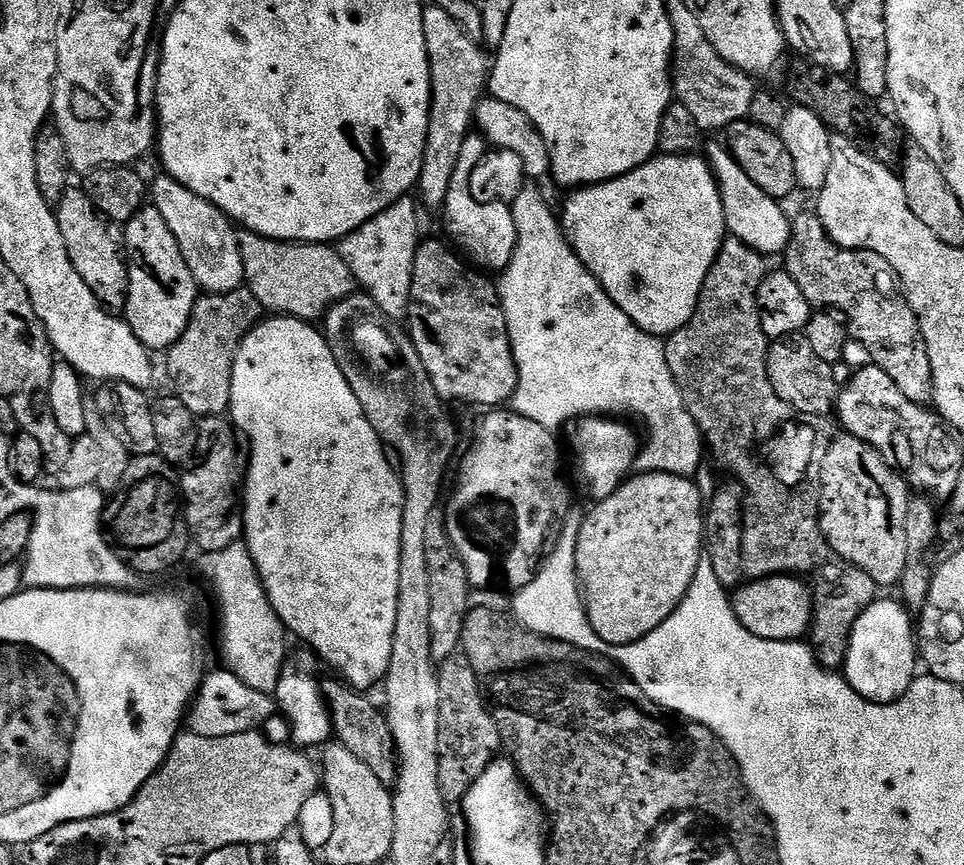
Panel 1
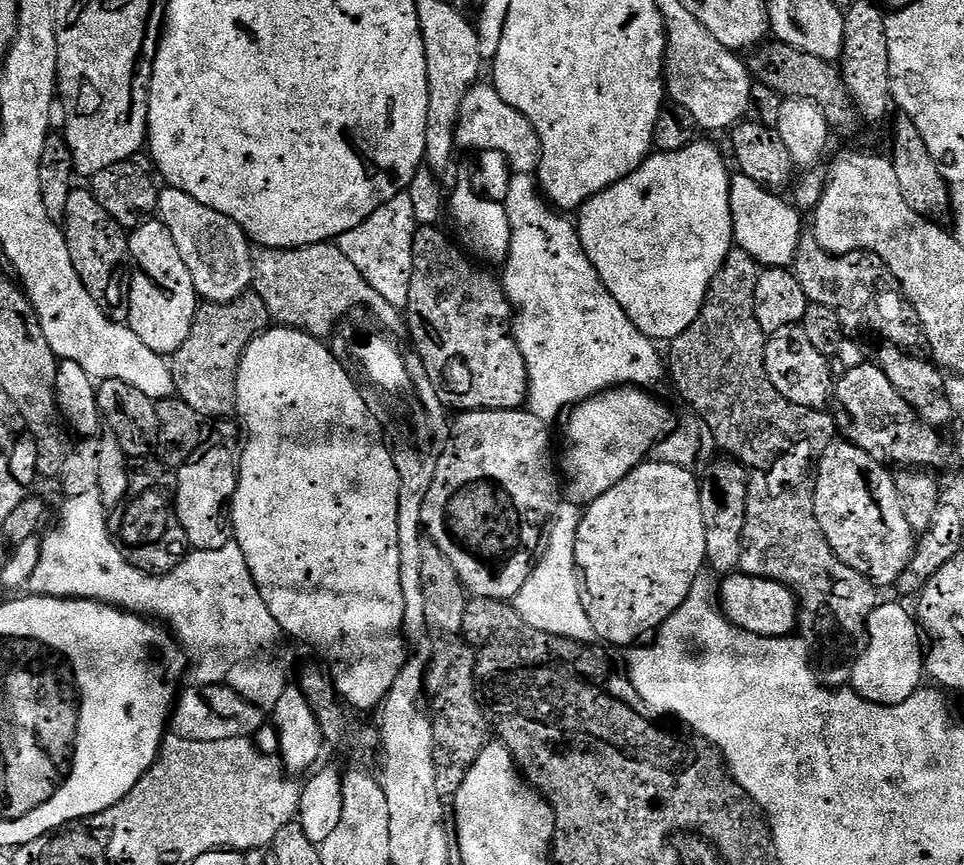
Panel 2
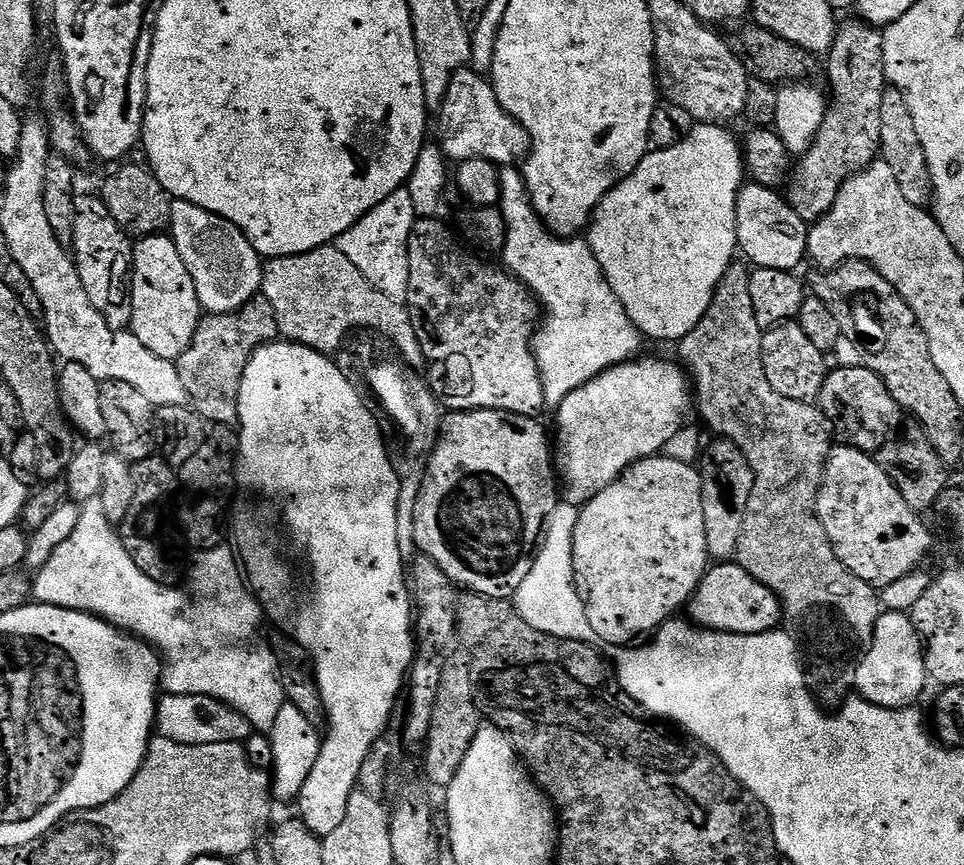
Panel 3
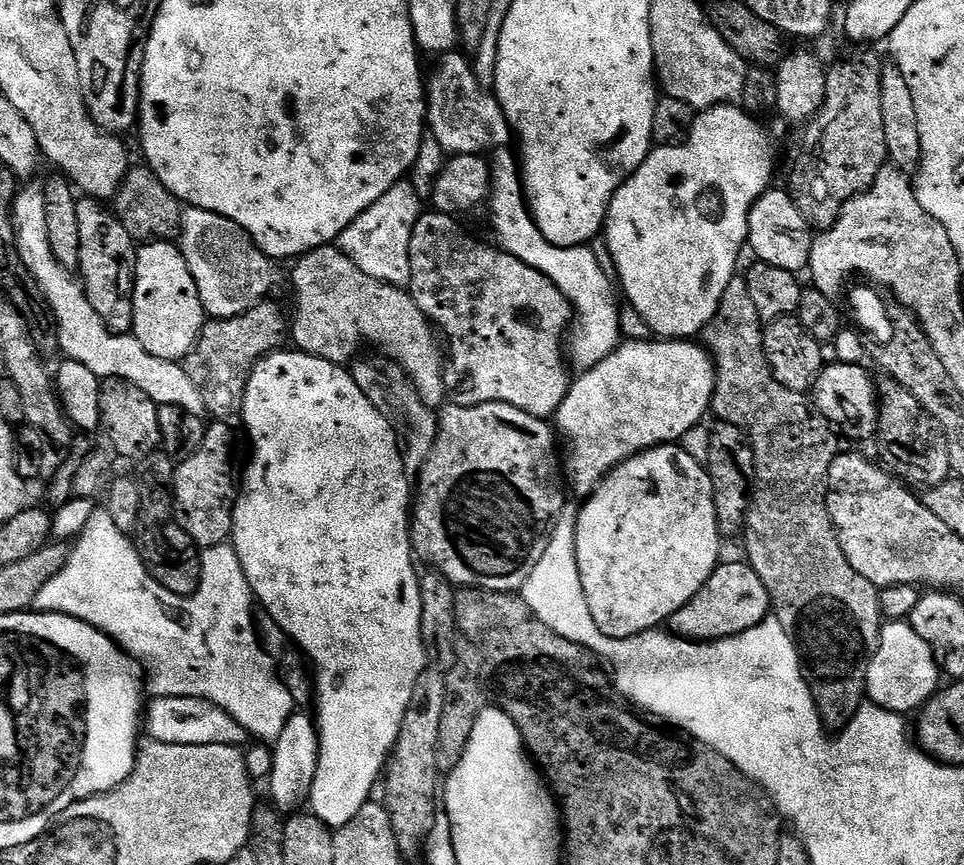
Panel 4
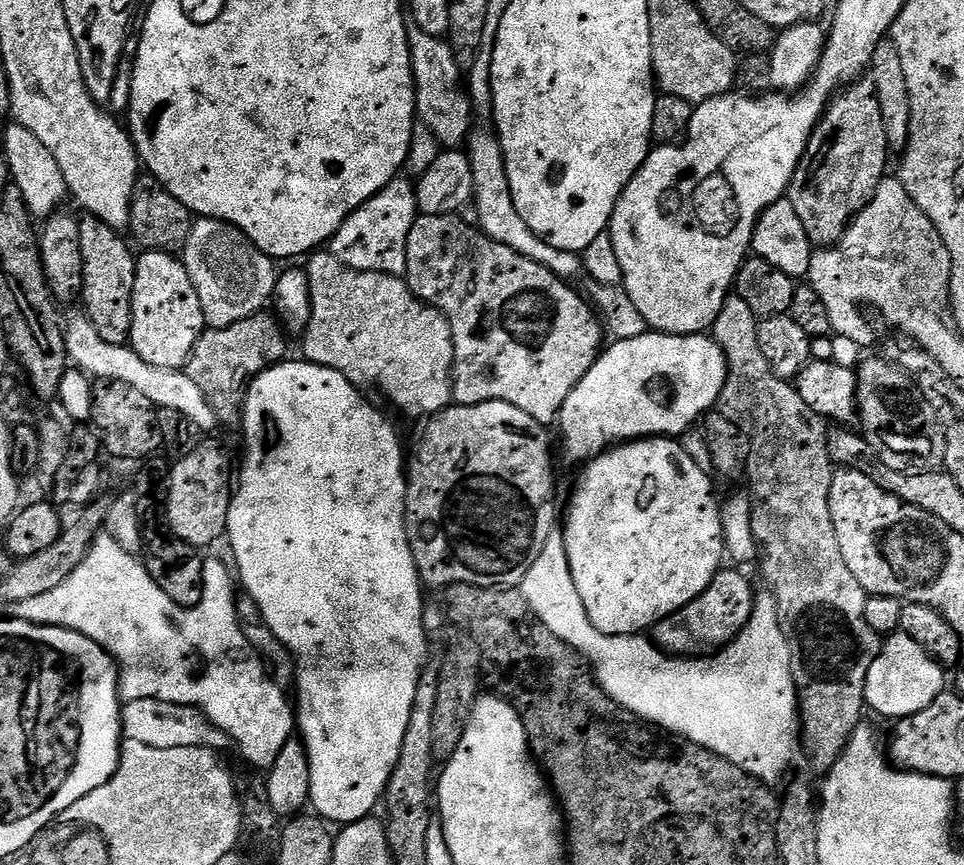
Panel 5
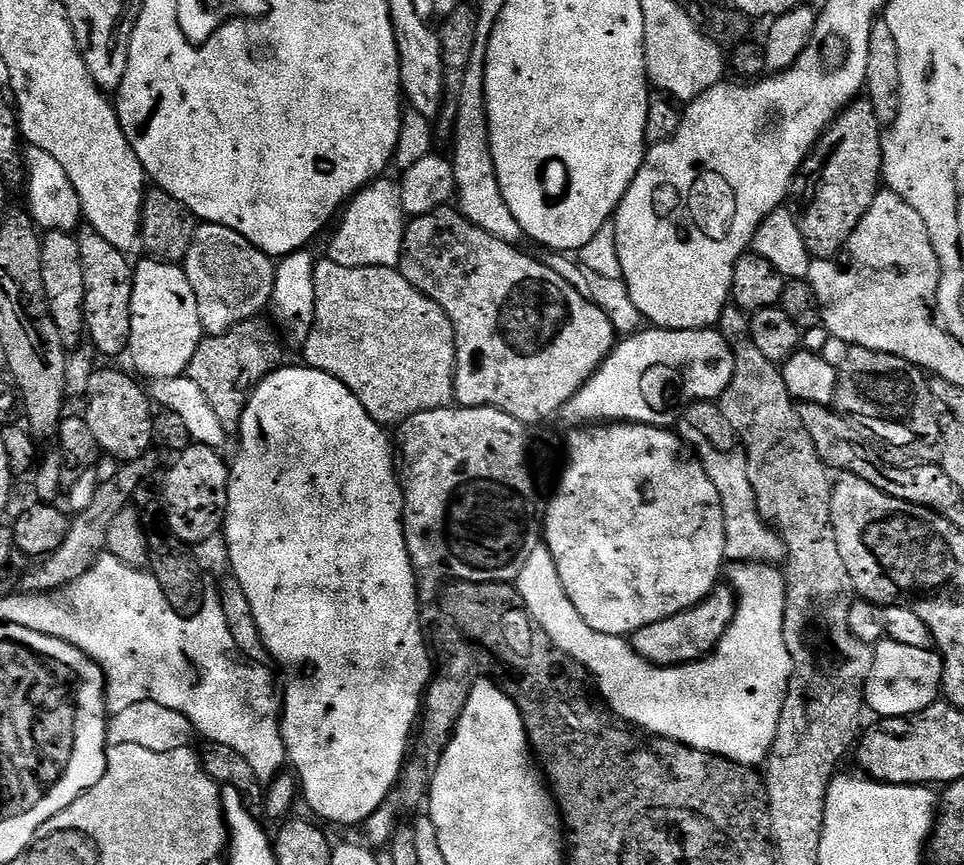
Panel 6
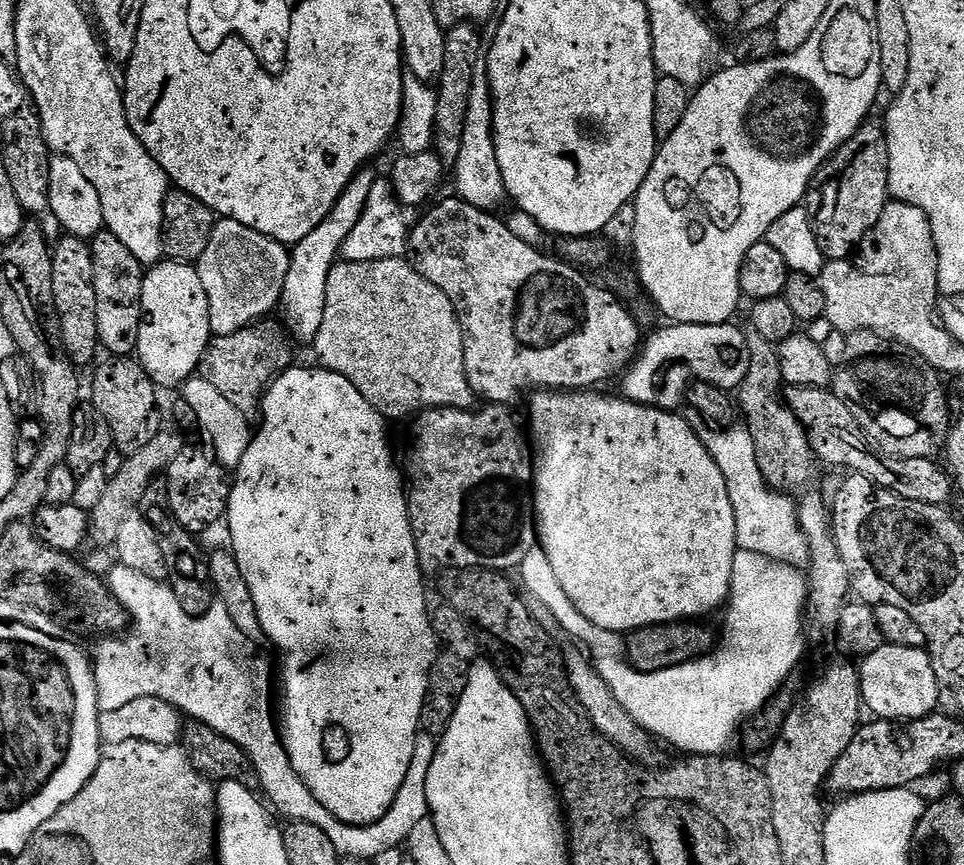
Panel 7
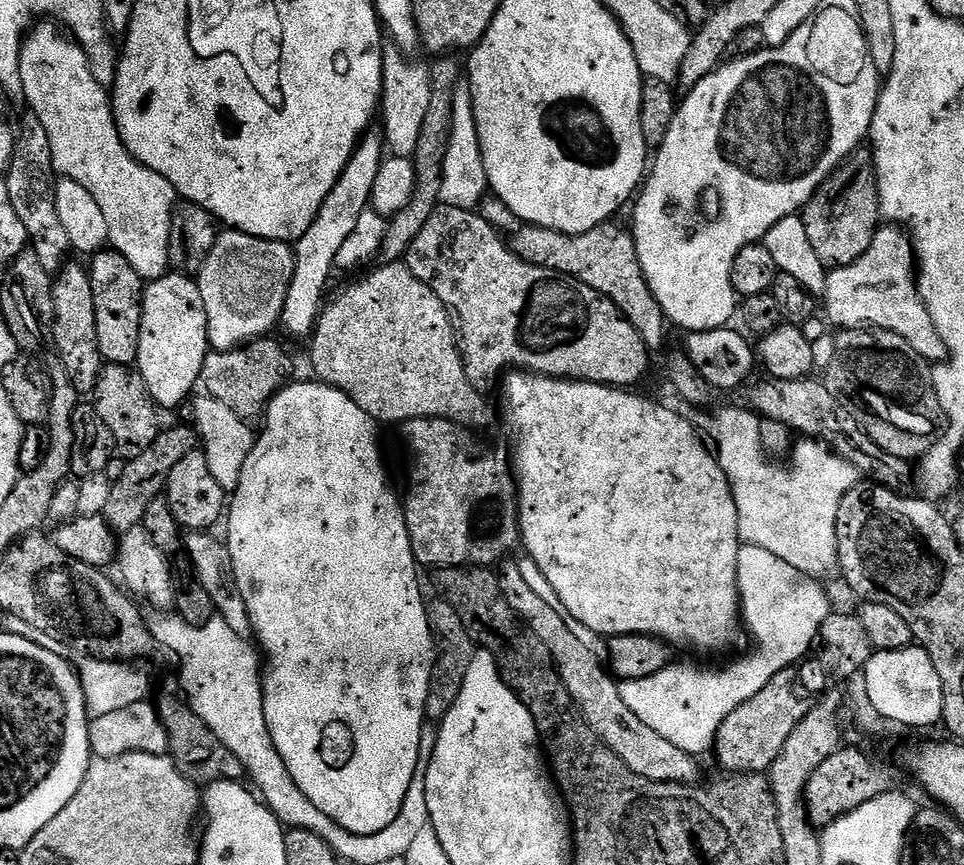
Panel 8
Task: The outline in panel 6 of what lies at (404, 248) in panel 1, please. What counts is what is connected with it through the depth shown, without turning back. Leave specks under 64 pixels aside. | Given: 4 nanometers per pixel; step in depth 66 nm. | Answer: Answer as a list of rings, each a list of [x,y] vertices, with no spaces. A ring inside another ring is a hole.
[[[388,179],[372,181],[347,201],[342,217],[335,225],[336,233],[328,244],[327,259],[351,268],[396,268],[403,261],[406,227],[403,190],[396,180]]]

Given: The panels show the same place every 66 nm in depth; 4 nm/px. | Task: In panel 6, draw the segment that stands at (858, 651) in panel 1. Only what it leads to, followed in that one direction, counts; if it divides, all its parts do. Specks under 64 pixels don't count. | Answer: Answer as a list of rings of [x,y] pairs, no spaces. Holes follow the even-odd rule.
[[[887,638],[881,639],[875,645],[872,654],[872,665],[868,680],[864,684],[864,699],[867,707],[872,708],[880,718],[903,718],[912,716],[916,712],[929,708],[930,705],[937,703],[938,697],[942,692],[942,664],[935,655],[931,656],[928,648],[918,646],[906,646],[902,642],[894,642]]]

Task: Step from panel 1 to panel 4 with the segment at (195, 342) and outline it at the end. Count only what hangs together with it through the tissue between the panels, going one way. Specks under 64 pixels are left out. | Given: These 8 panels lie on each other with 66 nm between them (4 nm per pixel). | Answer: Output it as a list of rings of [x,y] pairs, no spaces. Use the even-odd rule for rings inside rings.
[[[272,298],[261,300],[242,316],[229,320],[212,318],[205,323],[196,339],[195,349],[184,357],[182,363],[190,382],[194,382],[194,386],[202,390],[207,389],[204,392],[204,406],[209,413],[216,415],[213,417],[228,418],[224,416],[241,407],[241,397],[244,395],[244,387],[248,385],[248,375],[256,369],[259,360],[285,347],[289,332],[290,324],[286,319],[286,312],[284,316],[283,310]]]

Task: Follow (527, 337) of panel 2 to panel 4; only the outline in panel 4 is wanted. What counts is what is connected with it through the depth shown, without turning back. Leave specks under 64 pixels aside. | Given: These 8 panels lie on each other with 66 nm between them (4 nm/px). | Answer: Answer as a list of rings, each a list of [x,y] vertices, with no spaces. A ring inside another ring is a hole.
[[[515,167],[500,168],[491,173],[491,191],[486,199],[486,207],[492,218],[497,245],[512,257],[518,258],[526,266],[538,270],[550,278],[571,305],[573,317],[570,331],[566,336],[566,350],[570,364],[576,370],[587,370],[598,366],[622,343],[620,337],[620,312],[616,309],[616,296],[612,284],[600,265],[600,260],[588,246],[569,248],[554,246],[536,227],[527,201],[524,198],[522,176]]]

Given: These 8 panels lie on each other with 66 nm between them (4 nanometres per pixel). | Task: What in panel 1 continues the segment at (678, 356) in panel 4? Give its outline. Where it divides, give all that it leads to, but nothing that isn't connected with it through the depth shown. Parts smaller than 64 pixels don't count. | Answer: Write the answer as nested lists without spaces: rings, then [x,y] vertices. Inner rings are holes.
[[[590,416],[575,425],[572,452],[576,455],[576,484],[592,502],[610,498],[610,494],[614,494],[614,490],[618,490],[625,477],[633,471],[641,441],[636,440],[636,432],[631,426],[623,419],[603,416]]]

